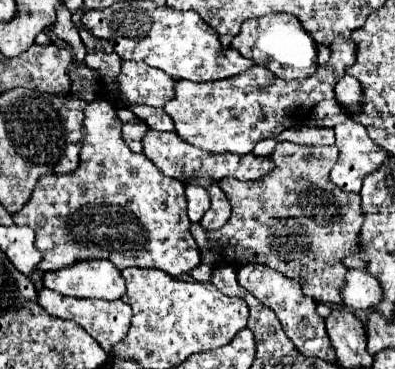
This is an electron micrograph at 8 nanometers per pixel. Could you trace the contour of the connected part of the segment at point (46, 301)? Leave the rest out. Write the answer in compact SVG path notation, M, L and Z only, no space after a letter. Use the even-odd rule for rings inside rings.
M41 289L39 293L39 303L41 307L45 307L45 311L49 315L55 315L55 317L61 317L61 319L71 319L75 321L77 325L81 325L107 353L111 353L113 345L119 343L127 329L129 329L129 323L131 323L131 307L127 303L123 303L121 299L119 301L101 301L101 299L77 299L77 297L65 297L57 291L51 291L51 289Z

